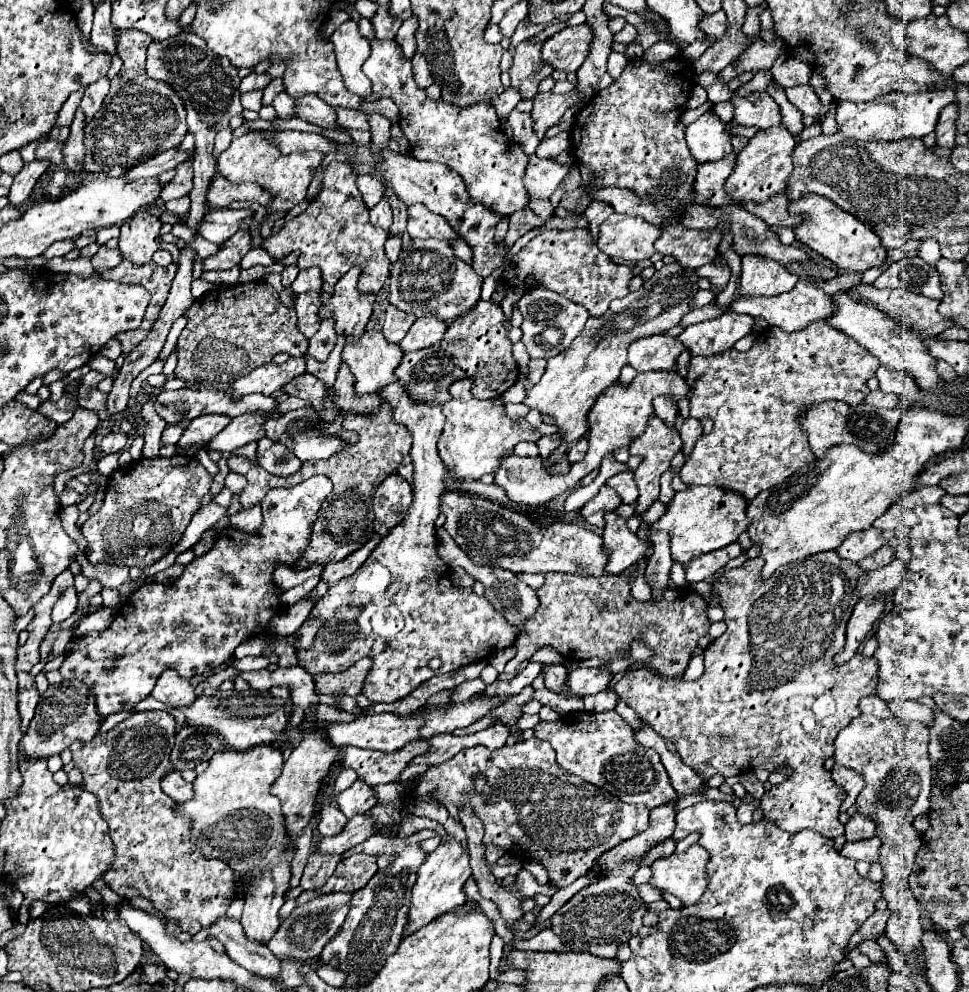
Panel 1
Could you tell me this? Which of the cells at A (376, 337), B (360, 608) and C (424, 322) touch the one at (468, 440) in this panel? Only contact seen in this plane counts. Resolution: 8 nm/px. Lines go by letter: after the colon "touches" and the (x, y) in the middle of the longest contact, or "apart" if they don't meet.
A: apart
B: touches (439, 438)
C: apart

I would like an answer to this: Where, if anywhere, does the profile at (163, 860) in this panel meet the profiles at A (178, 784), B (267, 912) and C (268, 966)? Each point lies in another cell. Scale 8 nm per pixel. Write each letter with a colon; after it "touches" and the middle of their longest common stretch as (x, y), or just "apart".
A: touches (163, 790)
B: touches (199, 845)
C: touches (213, 921)

